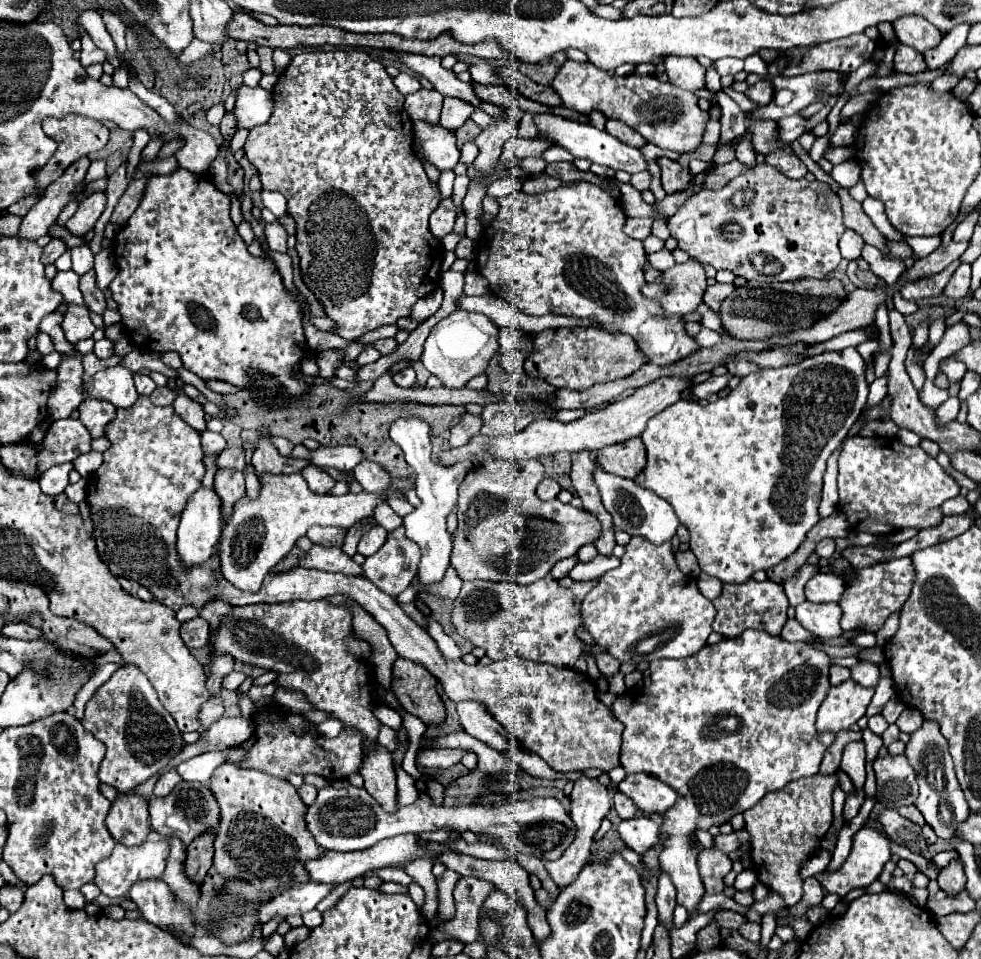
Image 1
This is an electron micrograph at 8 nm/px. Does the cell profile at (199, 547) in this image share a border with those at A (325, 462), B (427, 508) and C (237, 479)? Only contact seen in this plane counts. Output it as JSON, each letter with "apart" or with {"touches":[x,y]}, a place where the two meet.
{"A":"apart","B":"apart","C":{"touches":[220,504]}}

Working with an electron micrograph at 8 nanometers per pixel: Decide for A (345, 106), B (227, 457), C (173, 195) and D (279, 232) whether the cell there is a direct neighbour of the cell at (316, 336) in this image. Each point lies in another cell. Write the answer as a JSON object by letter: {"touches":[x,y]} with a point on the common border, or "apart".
{"A":{"touches":[342,337]},"B":"apart","C":{"touches":[308,343]},"D":"apart"}

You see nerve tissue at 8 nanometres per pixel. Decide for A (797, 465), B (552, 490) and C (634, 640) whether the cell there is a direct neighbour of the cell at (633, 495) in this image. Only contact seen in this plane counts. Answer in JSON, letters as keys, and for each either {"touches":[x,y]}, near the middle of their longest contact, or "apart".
{"A":{"touches":[661,498]},"B":"apart","C":{"touches":[649,541]}}

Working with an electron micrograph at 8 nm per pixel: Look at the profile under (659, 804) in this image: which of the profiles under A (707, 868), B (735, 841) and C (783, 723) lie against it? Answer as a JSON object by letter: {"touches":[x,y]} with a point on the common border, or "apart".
{"A":"apart","B":"apart","C":{"touches":[663,782]}}

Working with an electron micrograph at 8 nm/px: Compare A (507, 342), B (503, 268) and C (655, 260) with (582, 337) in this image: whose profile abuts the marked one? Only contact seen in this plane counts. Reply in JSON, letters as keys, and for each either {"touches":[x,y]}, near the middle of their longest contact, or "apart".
{"A":{"touches":[533,349]},"B":{"touches":[629,336]},"C":"apart"}

